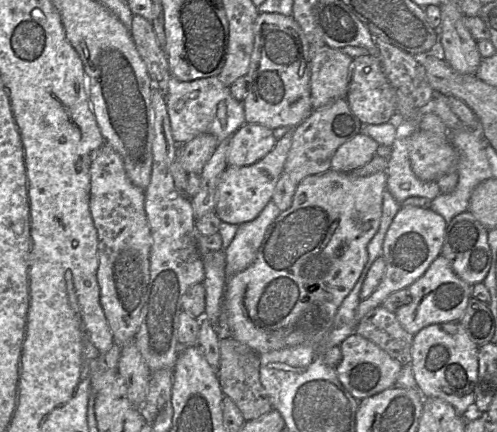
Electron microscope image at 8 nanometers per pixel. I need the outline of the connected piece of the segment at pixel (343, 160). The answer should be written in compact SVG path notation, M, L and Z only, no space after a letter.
M359 133L336 150L331 169L342 173L353 172L371 161L378 147L373 138Z

